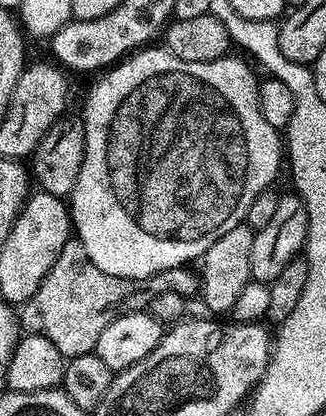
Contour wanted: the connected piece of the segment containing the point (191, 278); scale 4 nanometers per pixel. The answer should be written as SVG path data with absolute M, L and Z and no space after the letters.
M71 240L64 244L64 248L60 248L60 256L56 256L56 264L52 264L52 268L48 268L48 276L44 276L40 288L36 288L36 292L32 292L32 296L27 302L21 303L20 326L26 334L39 334L52 340L52 344L56 344L56 348L60 348L62 357L69 360L76 356L93 354L96 340L100 340L100 332L104 332L104 328L108 328L108 324L112 324L112 320L125 314L145 311L149 307L152 296L169 290L187 296L197 295L200 290L199 275L195 271L193 274L190 268L177 266L171 270L154 274L151 278L108 276L104 272L100 272L100 268L96 268L96 264L92 264L88 252L84 252L82 242Z

